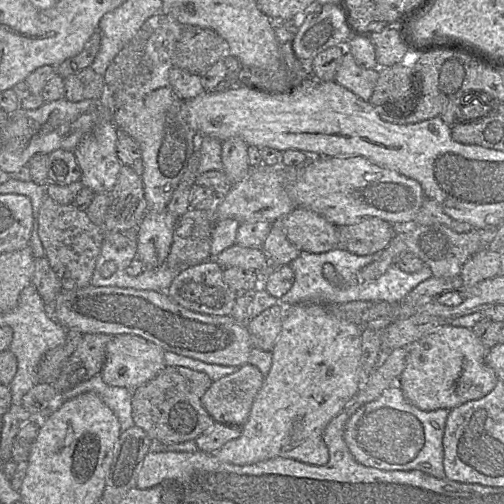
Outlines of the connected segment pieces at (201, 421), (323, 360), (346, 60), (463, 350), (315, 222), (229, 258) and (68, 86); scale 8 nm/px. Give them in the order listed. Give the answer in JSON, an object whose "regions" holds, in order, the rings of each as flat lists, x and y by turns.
{"regions":[[[166,366,153,379,132,391,131,407,135,426,143,429,151,440,163,443,195,440,216,423,202,404,202,397,212,382,203,372,182,366]],[[304,302,285,307,281,332,271,352,270,371,264,377,249,417,241,427,242,433,212,453,221,462,248,465,281,457,315,466,325,465,329,452,322,438,323,431,360,389,362,327,341,317,325,304]],[[346,52,335,76,335,82,364,101,370,101,379,78,379,68,360,67,351,53]],[[443,323,408,347,407,363,399,377,399,388,404,397,422,411,452,410,468,401,478,400,491,392,497,383,494,370,486,364,488,349,472,329]],[[295,207,280,224,300,252,323,253,339,246,337,227,309,209]],[[236,243,212,259,223,268,238,267,258,273,265,271,267,262,262,247,248,248]],[[91,67,64,78,65,99,82,101,99,99,104,88,104,77]]]}

